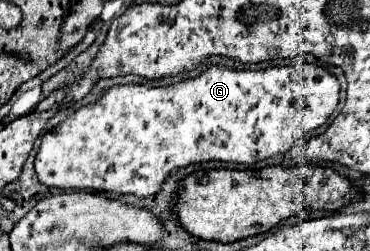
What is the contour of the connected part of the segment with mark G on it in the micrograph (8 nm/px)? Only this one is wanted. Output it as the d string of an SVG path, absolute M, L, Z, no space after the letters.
M293 63L287 67L269 67L269 69L257 69L257 71L237 71L227 69L223 65L211 65L201 75L193 79L185 79L179 85L167 85L167 87L147 87L147 85L115 85L101 93L101 97L69 115L63 123L59 123L55 129L47 131L41 139L41 147L35 155L35 173L37 179L47 187L59 187L59 189L95 189L115 195L135 195L135 197L149 197L155 195L163 183L163 179L177 167L189 165L189 163L201 163L201 161L233 161L233 163L257 163L261 159L281 155L285 153L299 137L305 133L321 127L327 117L335 111L339 103L339 81L335 75L331 75L327 69L315 65L315 63Z

